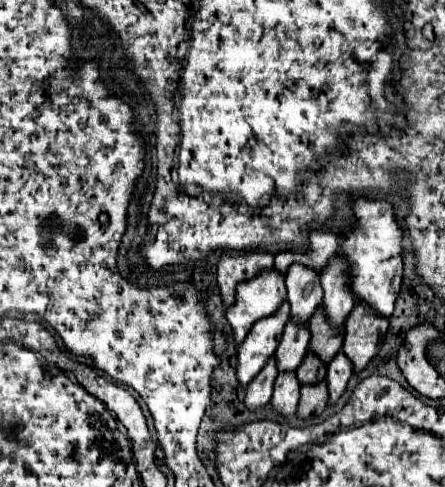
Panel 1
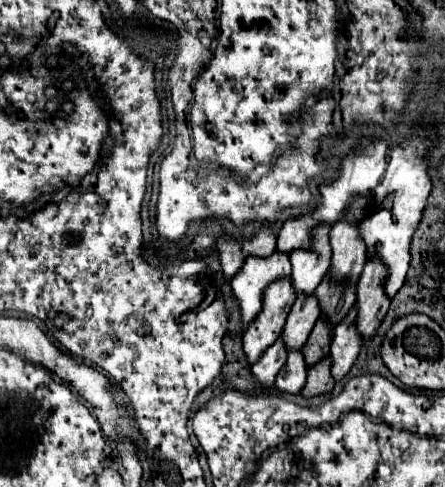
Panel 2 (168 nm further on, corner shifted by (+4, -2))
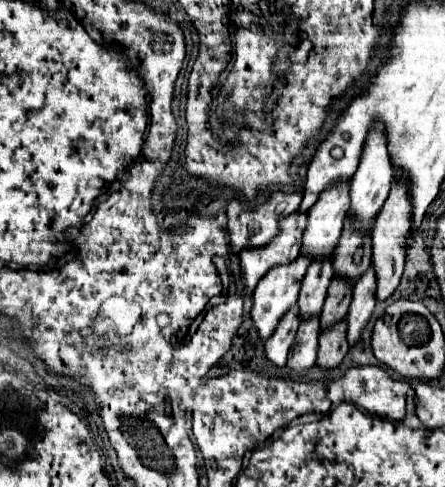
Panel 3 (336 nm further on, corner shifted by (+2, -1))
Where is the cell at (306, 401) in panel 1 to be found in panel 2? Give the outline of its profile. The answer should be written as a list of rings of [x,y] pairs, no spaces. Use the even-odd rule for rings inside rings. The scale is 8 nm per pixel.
[[[330,357],[314,363],[310,369],[308,369],[308,379],[306,379],[306,387],[302,389],[302,395],[308,399],[308,397],[314,397],[314,395],[322,395],[322,393],[330,393],[332,387],[334,387],[334,377],[330,373],[330,367],[332,367],[332,361]]]

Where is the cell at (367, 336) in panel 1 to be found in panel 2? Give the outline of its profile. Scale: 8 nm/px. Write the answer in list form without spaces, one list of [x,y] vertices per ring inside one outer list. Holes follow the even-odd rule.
[[[374,257],[366,261],[364,271],[358,279],[358,299],[356,299],[358,331],[364,339],[374,335],[374,331],[380,327],[380,321],[388,311],[390,297],[384,291],[386,275],[388,271],[384,263],[378,257]]]

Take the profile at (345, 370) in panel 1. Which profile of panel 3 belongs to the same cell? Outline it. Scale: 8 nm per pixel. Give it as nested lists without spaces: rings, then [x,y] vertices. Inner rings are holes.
[[[370,268],[356,284],[354,284],[354,292],[352,292],[352,302],[350,302],[350,310],[346,316],[348,322],[348,344],[354,346],[360,340],[362,330],[366,328],[374,306],[376,306],[376,276],[374,270]]]

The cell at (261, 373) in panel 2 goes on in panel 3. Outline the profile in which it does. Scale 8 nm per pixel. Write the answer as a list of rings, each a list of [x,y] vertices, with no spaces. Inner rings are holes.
[[[292,306],[292,310],[288,310],[284,314],[284,318],[280,320],[276,332],[264,342],[264,354],[266,358],[282,368],[286,364],[286,356],[288,356],[288,350],[294,342],[294,336],[296,336],[296,330],[300,326],[300,318],[298,318],[298,306]]]

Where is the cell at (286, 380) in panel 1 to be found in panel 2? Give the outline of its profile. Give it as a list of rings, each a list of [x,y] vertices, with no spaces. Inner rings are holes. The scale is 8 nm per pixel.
[[[290,349],[288,351],[288,361],[286,367],[282,367],[282,371],[276,377],[276,389],[282,393],[300,393],[304,383],[306,383],[306,361],[302,355],[302,349]]]

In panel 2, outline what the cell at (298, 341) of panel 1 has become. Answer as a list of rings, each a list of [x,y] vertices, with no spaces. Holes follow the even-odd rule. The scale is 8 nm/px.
[[[298,293],[296,303],[292,305],[292,311],[284,325],[284,339],[288,349],[300,349],[304,347],[314,323],[320,319],[320,303],[314,295],[302,295]]]

